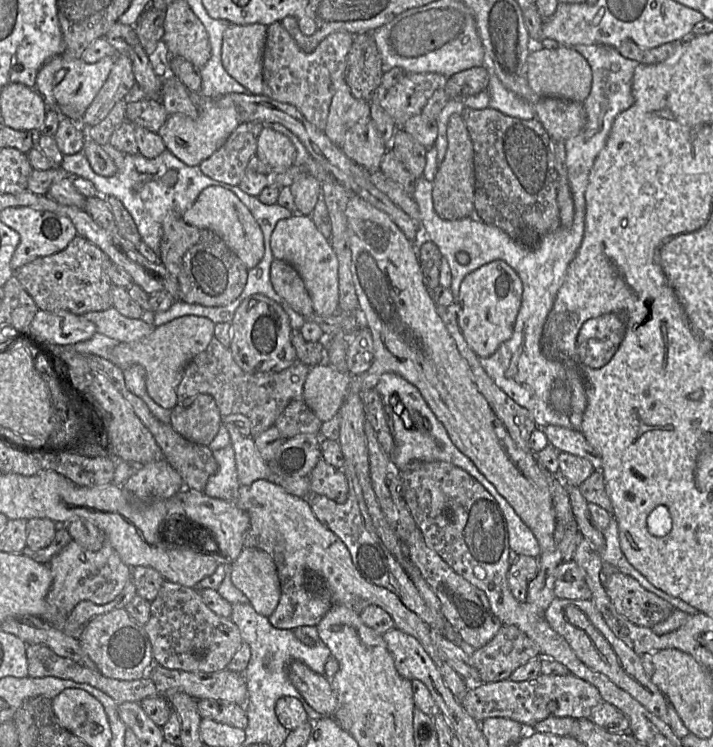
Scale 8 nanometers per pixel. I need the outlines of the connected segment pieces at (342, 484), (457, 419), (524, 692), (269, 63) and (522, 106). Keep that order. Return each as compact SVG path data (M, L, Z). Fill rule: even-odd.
M324 459L308 475L312 494L319 494L344 503L348 497L348 481L342 470L329 465Z
M357 194L351 195L345 214L348 222L352 278L358 298L358 307L364 312L367 326L372 333L374 359L370 368L360 375L341 373L328 362L311 367L303 386L304 402L322 422L326 422L339 412L344 398L350 390L352 377L359 378L361 392L374 388L385 373L397 374L417 387L431 410L446 428L455 446L474 462L478 470L495 486L538 540L541 548L538 558L539 570L537 576L529 584L526 602L545 610L556 598L554 593L555 570L561 563L561 554L557 550L554 540L556 514L552 499L552 484L553 482L564 483L563 479L558 474L554 475L541 467L532 451L528 452L517 446L479 391L466 361L458 351L455 340L437 313L430 292L423 284L414 243L405 237L385 212Z
M541 674L523 682L502 680L471 687L462 699L461 705L478 722L487 718L502 717L520 722L526 727L532 727L549 716L588 719L592 709L602 702L604 701L599 690L581 678L572 674ZM551 701L558 703L556 711L549 711L548 705Z
M277 21L267 26L263 52L263 94L294 106L316 128L325 130L334 90L344 80L347 54L354 35L333 32L311 53L304 52Z
M485 58L483 65L489 74L487 88L490 96L489 107L520 119L535 118L534 103L507 89L496 75L493 64L487 58Z

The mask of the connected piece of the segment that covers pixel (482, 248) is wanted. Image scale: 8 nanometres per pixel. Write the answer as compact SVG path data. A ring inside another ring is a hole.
M424 177L415 180L411 196L419 208L420 240L426 238L436 244L442 257L449 264L452 275L449 289L455 299L459 295L460 285L465 276L494 260L506 262L522 281L522 302L511 337L491 356L480 358L480 364L487 375L511 399L532 414L538 428L556 425L579 431L587 405L586 388L582 376L575 366L569 366L560 360L545 356L540 345L546 319L563 283L568 266L582 243L583 233L575 231L576 197L573 182L574 180L569 180L574 203L572 225L568 228L560 226L557 230L546 234L534 248L521 245L498 227L482 220L474 220L471 217L457 220L440 218L433 207L433 183ZM458 252L466 252L469 255L468 264L461 265L456 260Z

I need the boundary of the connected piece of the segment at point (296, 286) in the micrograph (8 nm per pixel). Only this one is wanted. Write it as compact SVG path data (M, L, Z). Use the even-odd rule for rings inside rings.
M274 259L270 267L270 281L275 292L304 318L314 313L312 301L299 273L285 261Z

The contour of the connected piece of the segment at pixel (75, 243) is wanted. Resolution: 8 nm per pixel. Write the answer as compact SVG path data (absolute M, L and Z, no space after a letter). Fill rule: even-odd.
M77 235L62 251L27 263L15 270L13 276L32 297L39 310L83 315L113 306L109 277L111 264L110 258L99 247Z

